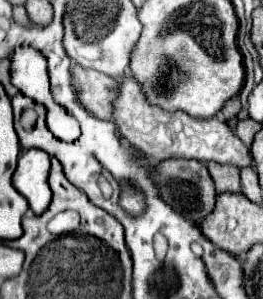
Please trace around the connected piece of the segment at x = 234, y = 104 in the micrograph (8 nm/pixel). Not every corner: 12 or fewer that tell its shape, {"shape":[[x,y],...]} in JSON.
{"shape":[[232,97],[224,105],[224,119],[236,119],[242,109],[240,99]]}

